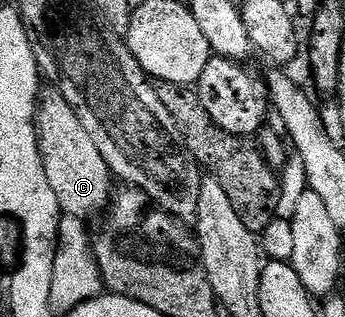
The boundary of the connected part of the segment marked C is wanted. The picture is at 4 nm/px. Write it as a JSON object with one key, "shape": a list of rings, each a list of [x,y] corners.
{"shape":[[[49,87],[42,92],[37,106],[36,123],[37,142],[41,156],[45,159],[47,183],[51,183],[55,199],[59,199],[62,214],[82,219],[89,219],[92,213],[100,214],[114,196],[115,178],[99,147],[95,147],[83,123],[79,123],[79,115],[75,115],[71,103],[67,103],[67,99],[63,99],[56,88]]]}

